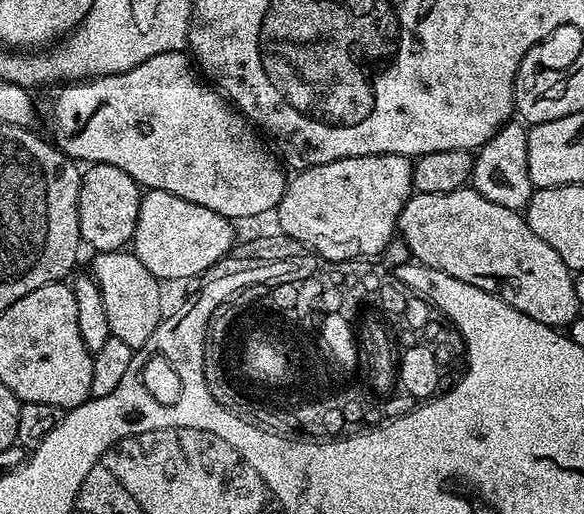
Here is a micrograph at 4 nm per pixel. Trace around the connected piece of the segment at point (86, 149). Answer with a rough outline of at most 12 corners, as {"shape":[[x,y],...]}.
{"shape":[[184,52],[65,83],[78,163],[230,219],[287,173]]}

